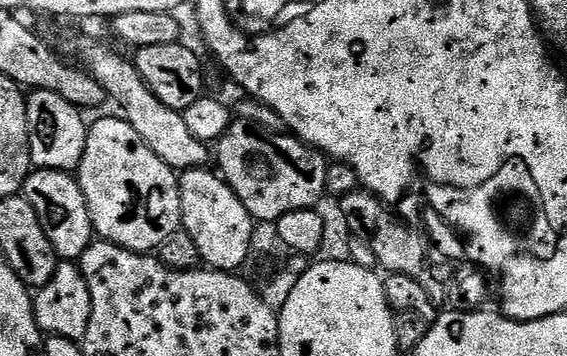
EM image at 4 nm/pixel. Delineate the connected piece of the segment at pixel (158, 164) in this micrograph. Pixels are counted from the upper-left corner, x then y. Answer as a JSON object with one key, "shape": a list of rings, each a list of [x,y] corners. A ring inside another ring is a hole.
{"shape":[[[125,117],[98,119],[89,124],[84,157],[77,165],[76,178],[88,205],[95,236],[99,240],[115,243],[129,251],[154,253],[164,245],[164,241],[168,241],[168,237],[175,235],[181,228],[179,176],[144,143]]]}

